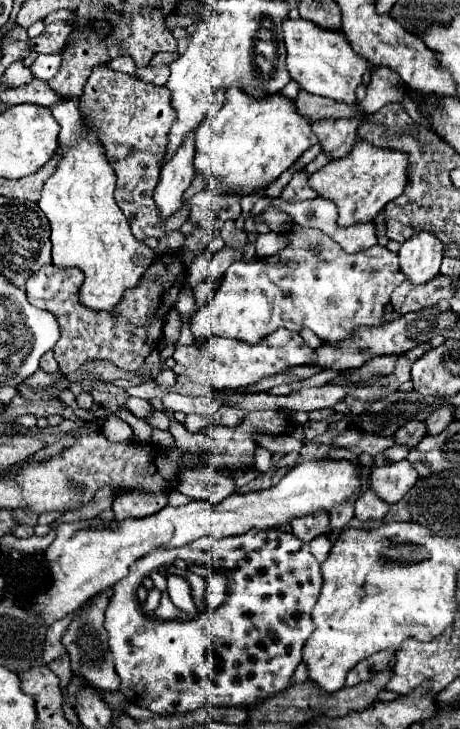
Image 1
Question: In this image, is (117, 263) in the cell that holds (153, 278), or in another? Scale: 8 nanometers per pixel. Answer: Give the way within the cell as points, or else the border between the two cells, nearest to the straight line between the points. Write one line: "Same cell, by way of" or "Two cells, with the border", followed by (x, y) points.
Two cells, with the border (118, 307), (124, 293), (139, 285), (143, 274), (155, 260)

